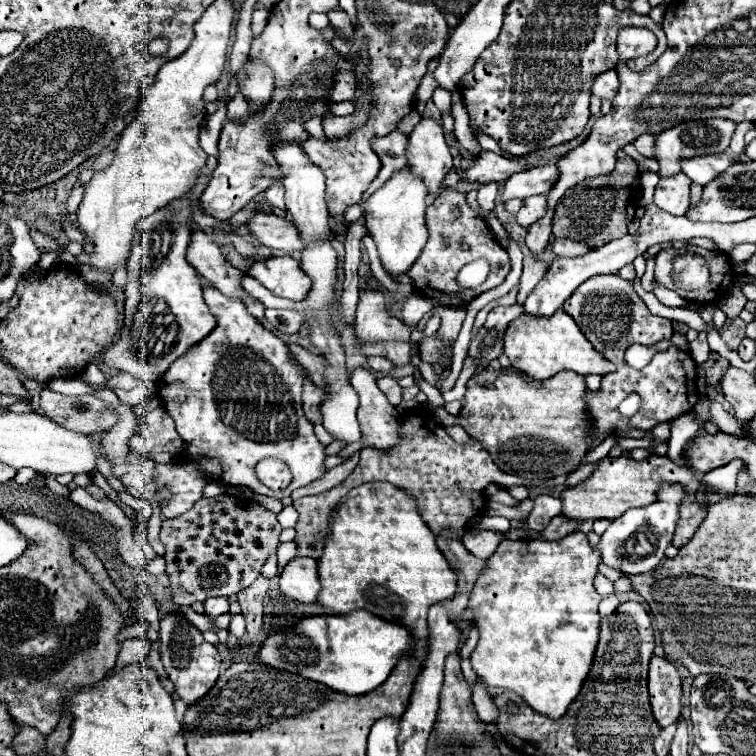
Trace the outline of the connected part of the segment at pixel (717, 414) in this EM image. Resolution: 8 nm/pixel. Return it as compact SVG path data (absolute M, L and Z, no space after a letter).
M710 400L710 410L712 410L712 418L714 418L714 424L726 432L726 434L734 434L734 436L746 436L748 434L748 428L744 424L740 424L740 420L736 420L732 414L728 414L720 402L716 400Z

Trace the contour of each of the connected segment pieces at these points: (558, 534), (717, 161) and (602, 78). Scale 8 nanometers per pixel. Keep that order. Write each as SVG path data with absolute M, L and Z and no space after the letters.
M562 514L556 516L548 528L542 532L542 538L544 540L558 540L558 538L564 538L568 536L570 532L576 530L576 520L568 520Z
M728 152L710 156L692 156L680 162L680 172L686 174L694 184L704 186L706 182L714 180L720 172L724 172L728 166L732 166L732 162L734 160L728 156Z
M614 70L596 76L594 86L592 86L592 94L594 94L594 96L612 100L612 98L616 96L616 92L618 92L618 76L616 76Z

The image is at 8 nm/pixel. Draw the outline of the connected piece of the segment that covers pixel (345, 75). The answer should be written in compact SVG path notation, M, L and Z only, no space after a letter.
M336 72L336 80L334 80L334 88L328 96L330 102L342 102L342 100L354 100L356 96L356 80L352 72Z

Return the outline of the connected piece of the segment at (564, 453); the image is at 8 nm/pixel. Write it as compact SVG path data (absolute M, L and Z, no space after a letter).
M488 370L478 372L468 380L468 390L464 396L464 406L458 416L458 424L490 452L494 464L506 472L524 476L528 480L546 480L562 474L570 474L580 468L582 458L590 450L592 438L592 416L586 404L586 382L584 376L576 372L560 372L548 380L532 380L520 372L508 370Z

